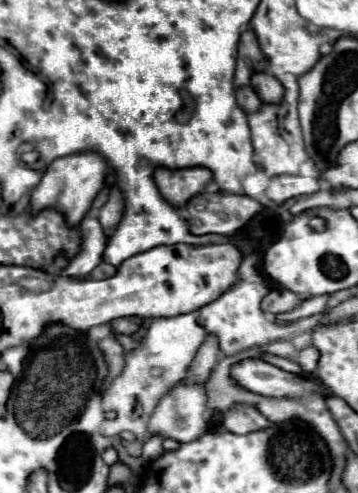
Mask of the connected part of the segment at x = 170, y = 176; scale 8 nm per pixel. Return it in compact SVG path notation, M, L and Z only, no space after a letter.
M202 166L192 168L156 168L154 180L158 184L160 194L172 204L172 206L184 206L194 194L200 194L206 186L206 182L212 178L212 172Z

